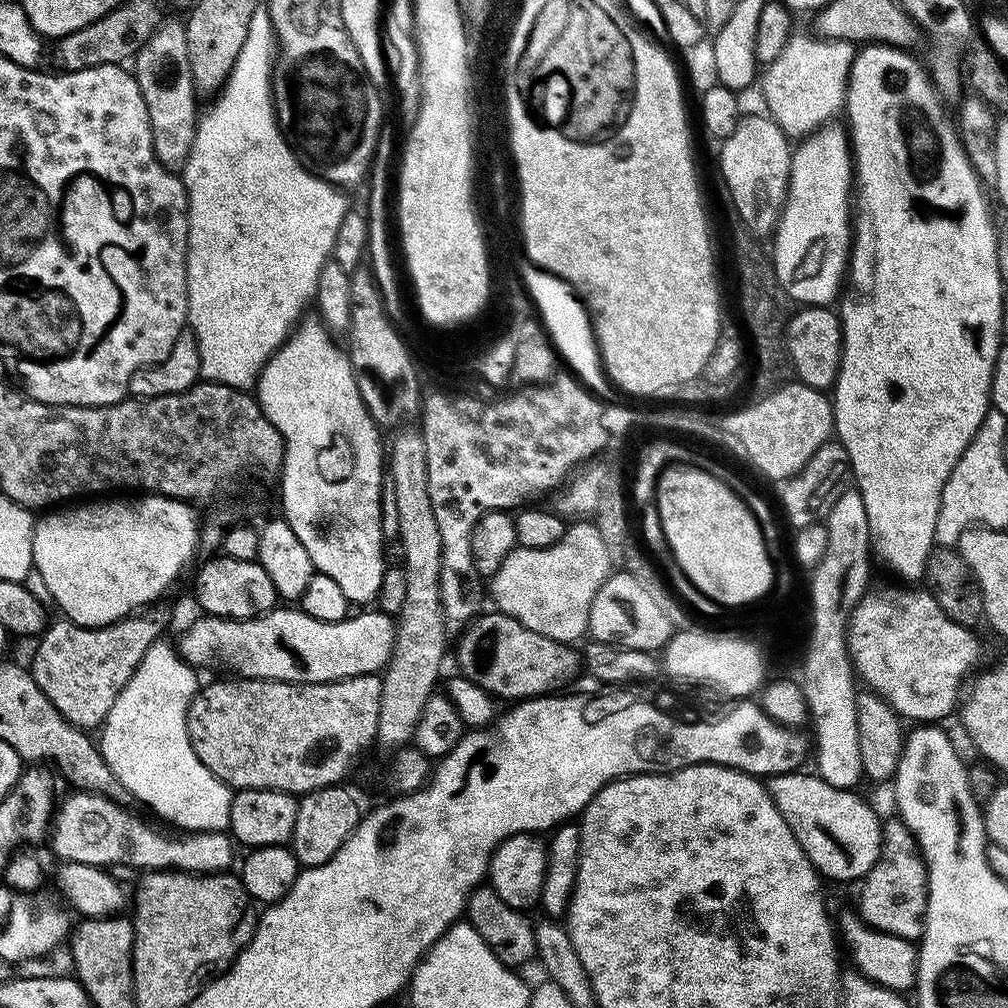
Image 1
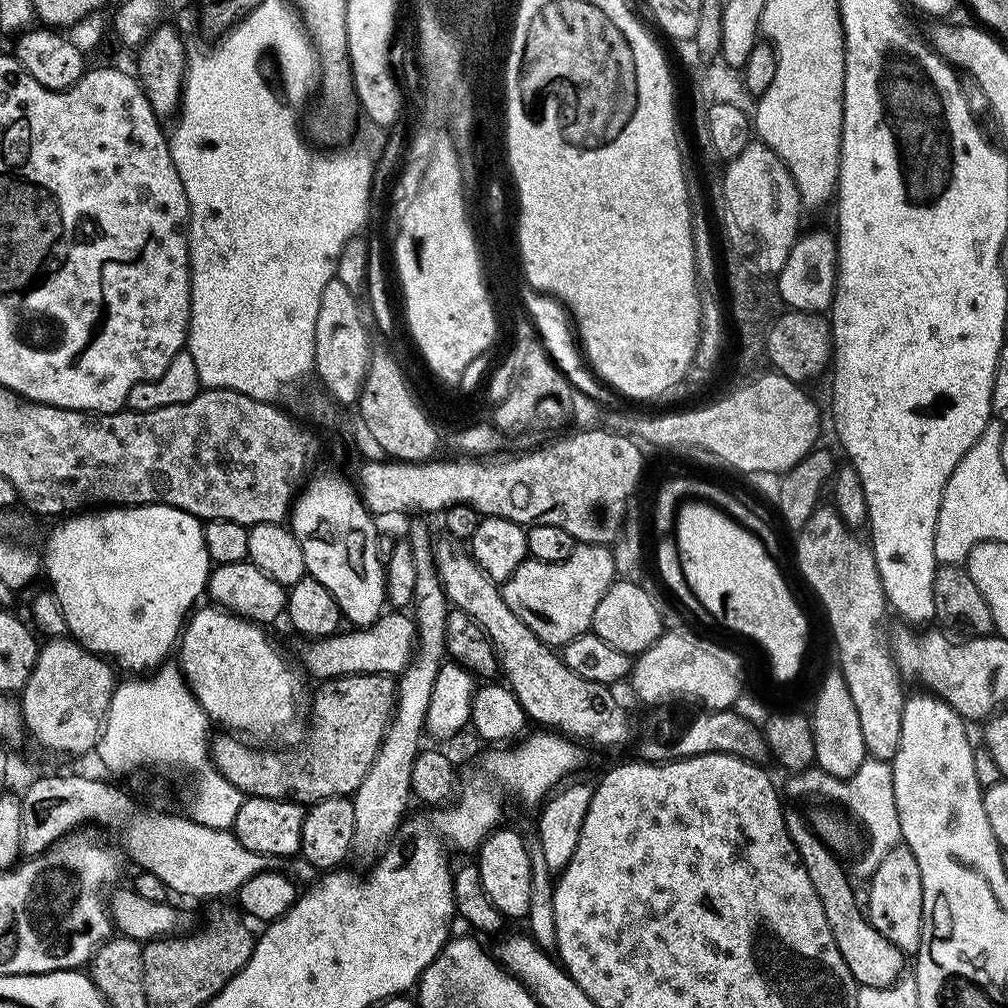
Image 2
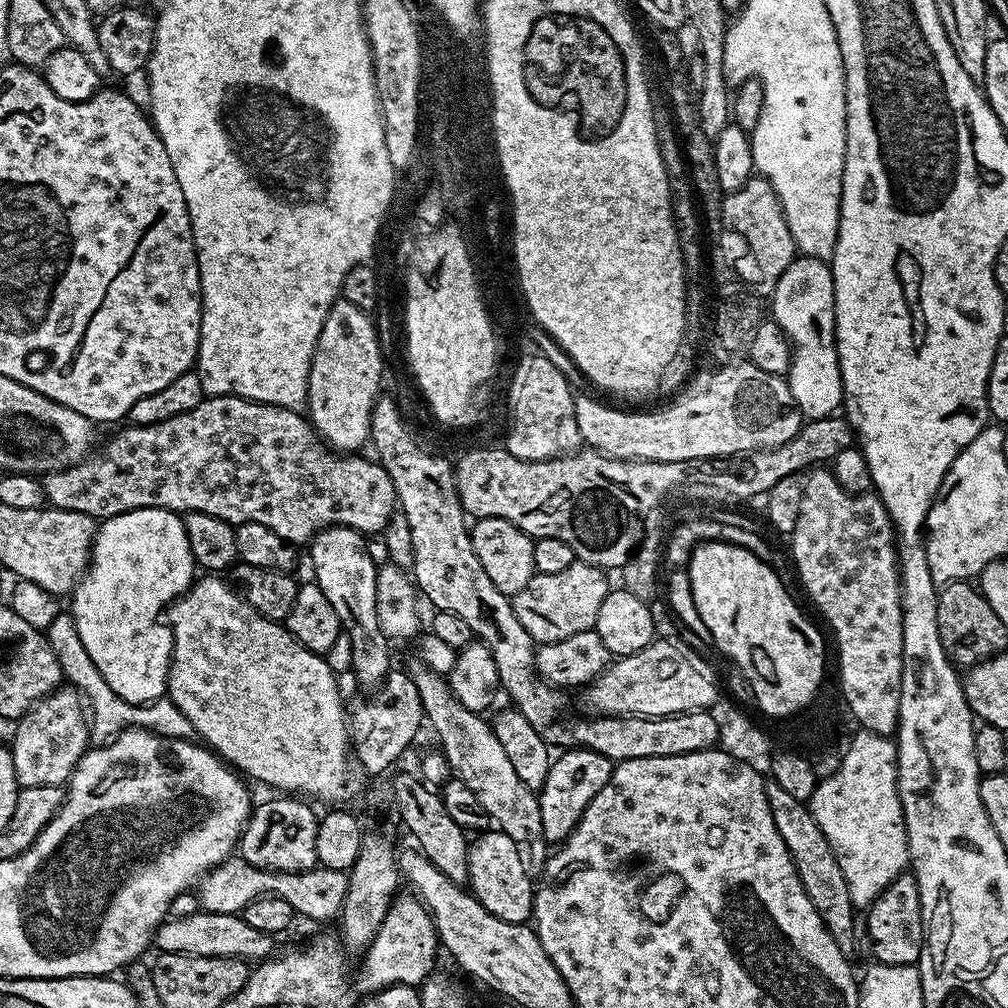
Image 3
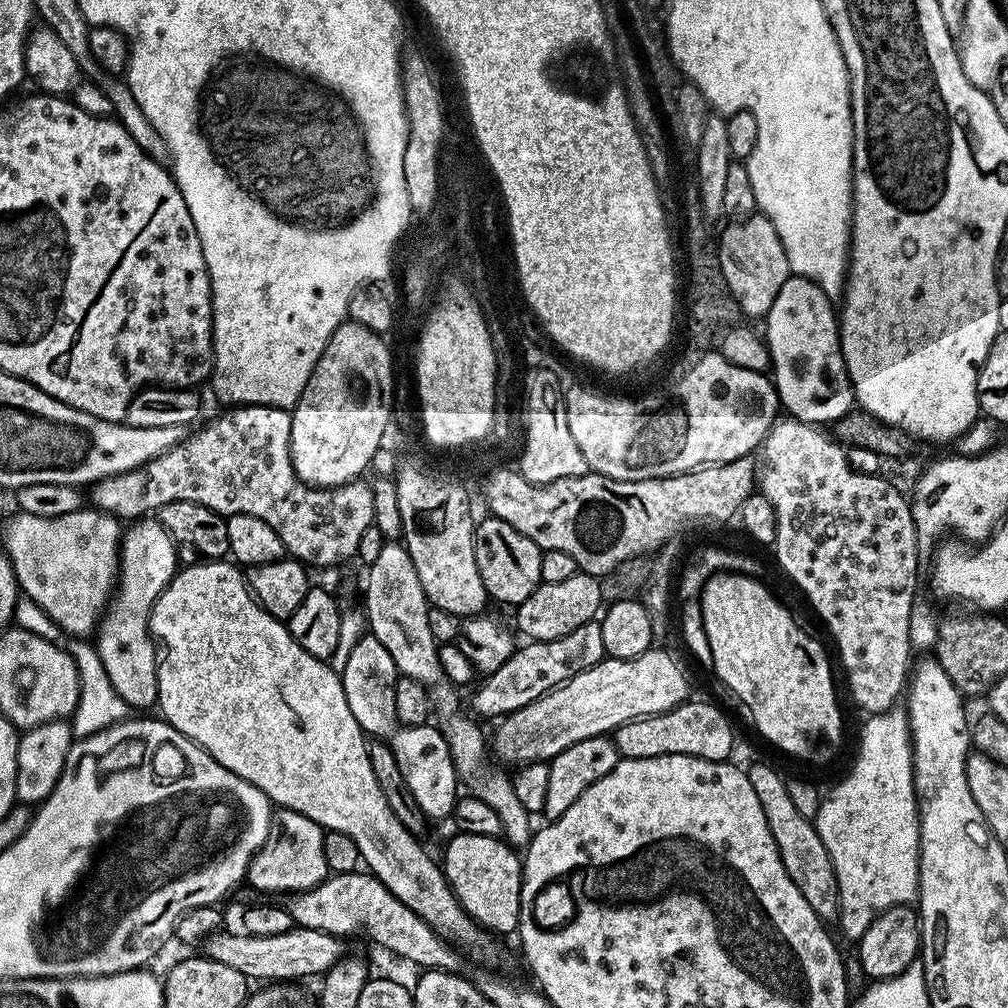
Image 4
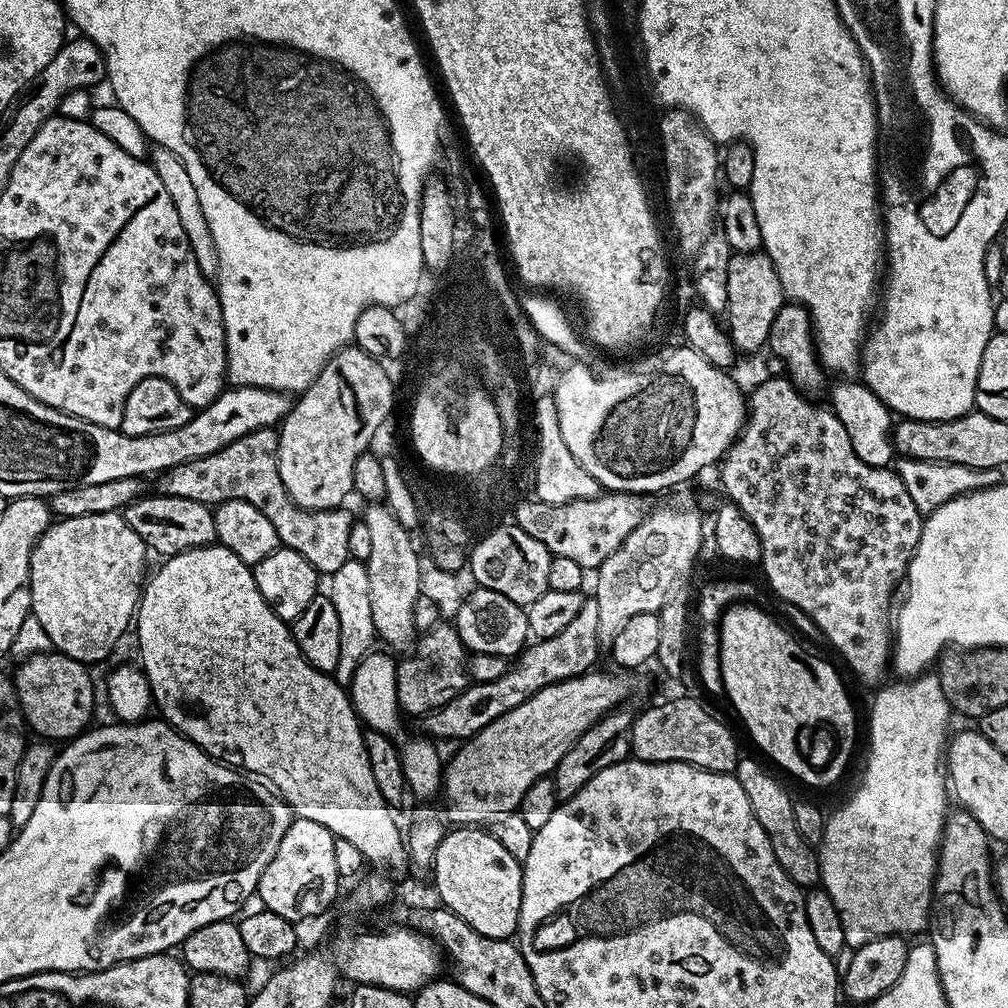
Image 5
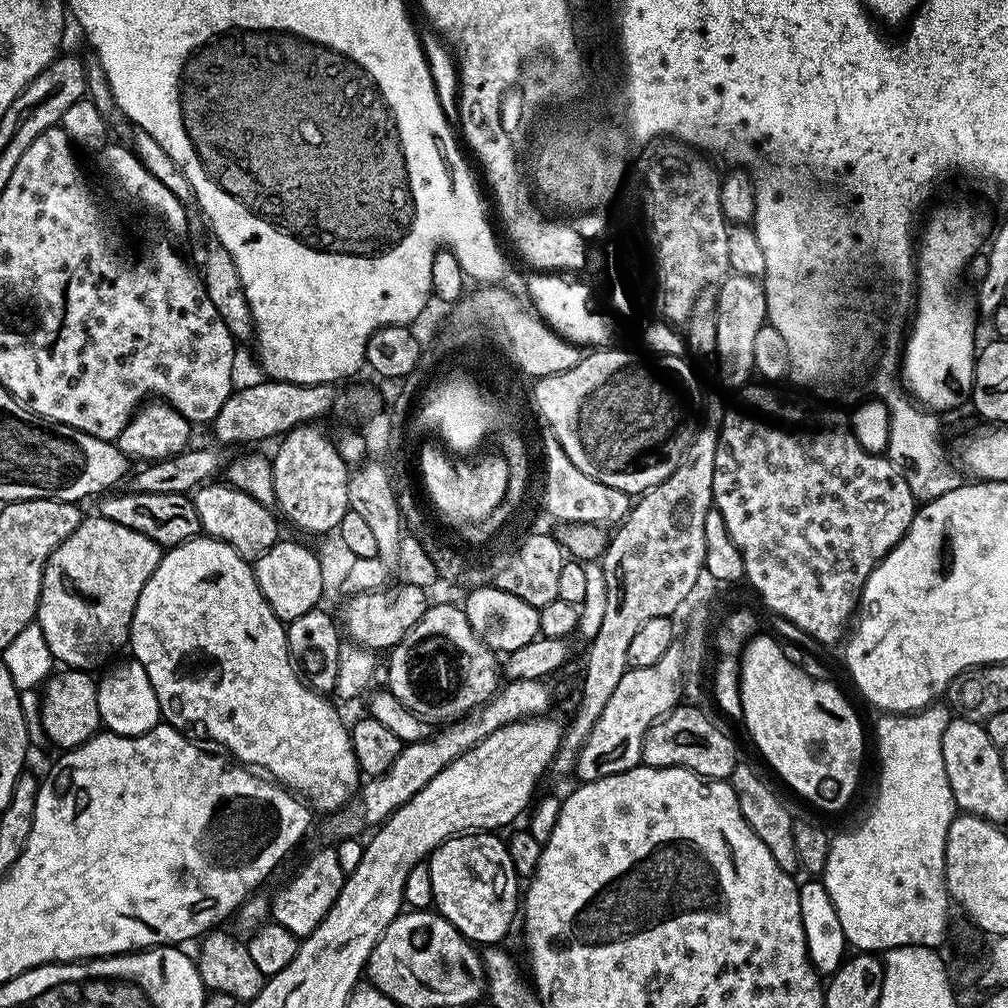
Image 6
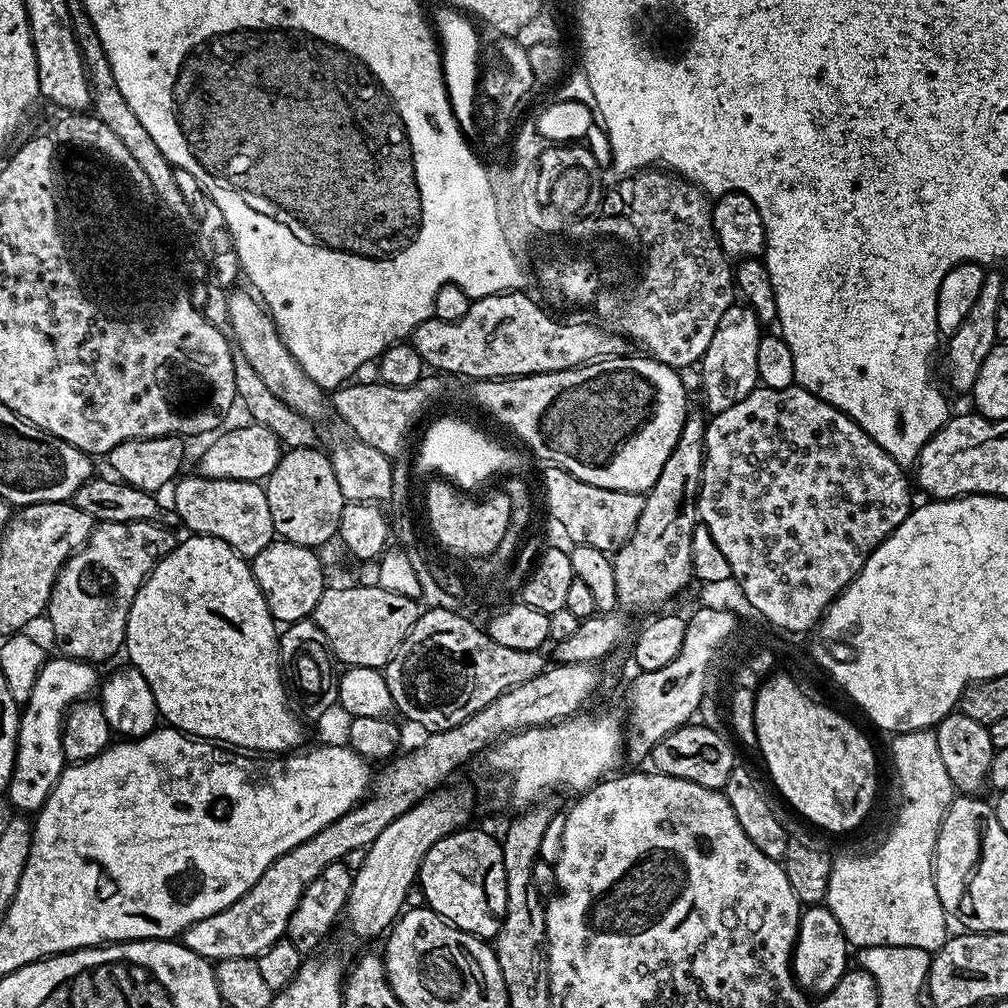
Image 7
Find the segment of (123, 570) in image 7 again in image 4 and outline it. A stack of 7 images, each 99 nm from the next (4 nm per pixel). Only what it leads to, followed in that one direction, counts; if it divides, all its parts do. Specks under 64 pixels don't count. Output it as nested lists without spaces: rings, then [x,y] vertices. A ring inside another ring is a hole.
[[[91,506],[80,508],[62,518],[34,518],[34,514],[17,511],[4,524],[3,555],[12,563],[19,591],[33,600],[60,628],[72,638],[88,638],[95,633],[110,597],[118,583],[122,524],[109,512]]]

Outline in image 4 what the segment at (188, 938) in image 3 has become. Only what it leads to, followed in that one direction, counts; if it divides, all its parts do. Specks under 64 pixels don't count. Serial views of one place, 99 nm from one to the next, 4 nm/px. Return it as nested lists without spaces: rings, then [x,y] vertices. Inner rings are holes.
[[[294,926],[286,934],[269,936],[249,936],[239,931],[213,932],[203,941],[202,952],[209,960],[222,962],[222,966],[234,966],[238,974],[248,977],[249,981],[260,982],[296,982],[303,976],[323,977],[345,955],[341,937],[331,936],[322,930],[310,930]],[[240,935],[240,936],[239,936]]]

